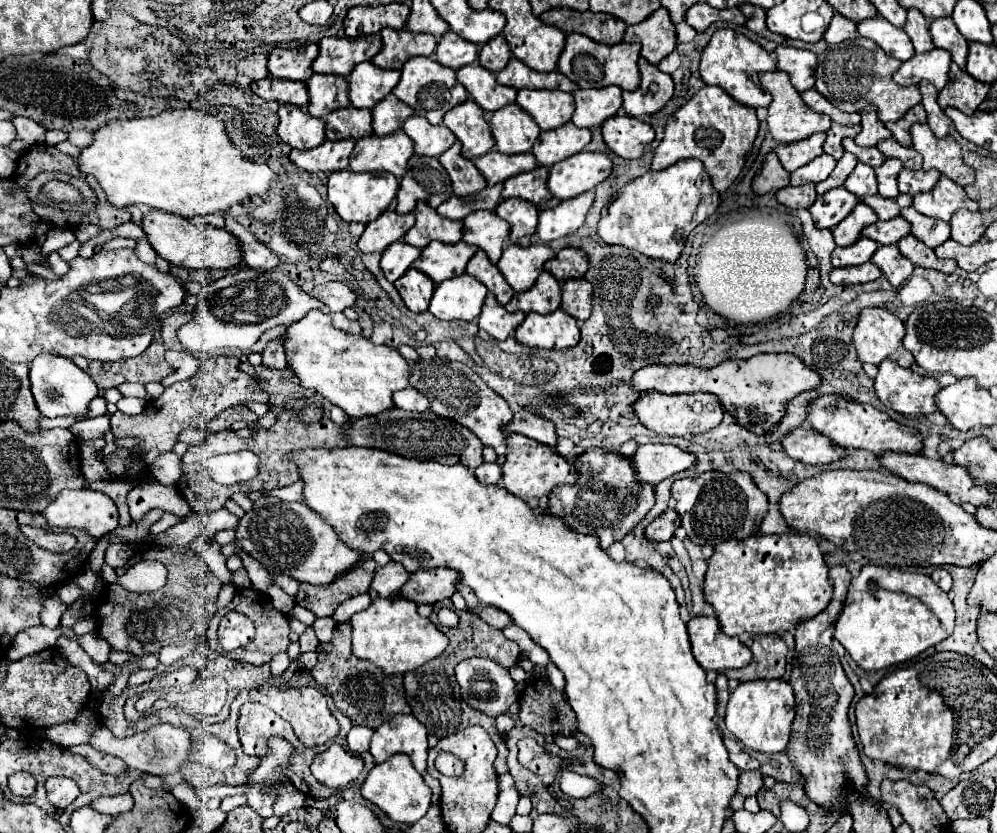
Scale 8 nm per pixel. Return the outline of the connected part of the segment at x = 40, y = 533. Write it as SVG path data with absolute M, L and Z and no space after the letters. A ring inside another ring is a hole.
M29 525L20 526L22 533L26 534L26 537L34 543L38 543L38 547L46 549L46 551L52 551L52 553L64 553L64 551L70 551L72 545L74 545L74 537L68 535L68 533L50 533L50 531L44 531L44 529L36 529Z

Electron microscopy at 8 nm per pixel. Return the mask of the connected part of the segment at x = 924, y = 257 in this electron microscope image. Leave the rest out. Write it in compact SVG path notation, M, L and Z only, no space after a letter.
M912 235L900 239L898 249L906 259L910 259L918 267L930 267L930 269L936 269L942 273L954 273L954 269L958 267L956 261L944 261L944 259L936 257L936 253L932 249L928 249L922 241L916 241Z

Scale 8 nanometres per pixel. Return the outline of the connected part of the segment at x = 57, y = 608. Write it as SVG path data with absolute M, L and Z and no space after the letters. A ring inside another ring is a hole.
M50 593L48 599L44 601L44 609L42 609L42 625L46 627L58 627L58 619L62 615L62 611L66 611L66 607L62 605L62 601L58 599L56 593Z

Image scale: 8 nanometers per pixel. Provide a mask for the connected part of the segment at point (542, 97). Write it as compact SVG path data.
M520 89L516 105L528 111L542 131L550 131L564 125L574 113L574 97L564 91Z

